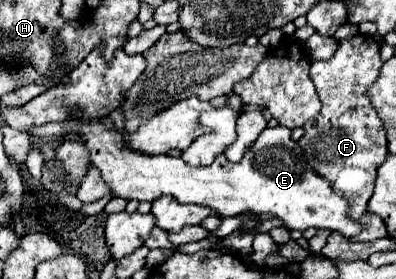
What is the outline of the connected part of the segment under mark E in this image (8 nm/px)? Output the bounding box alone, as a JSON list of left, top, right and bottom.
[78,119,364,237]

